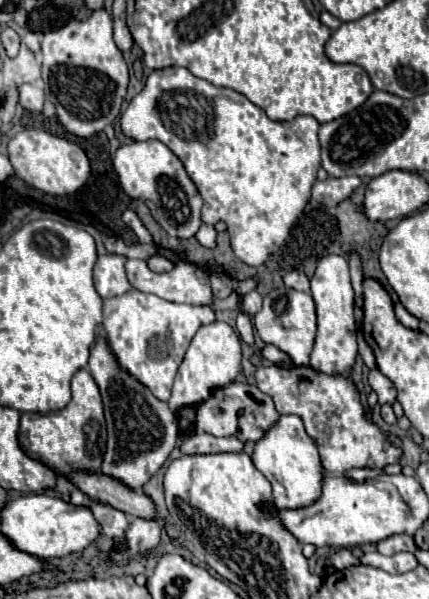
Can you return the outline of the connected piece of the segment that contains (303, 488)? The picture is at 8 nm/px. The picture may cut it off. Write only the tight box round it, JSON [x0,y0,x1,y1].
[252,414,324,508]

